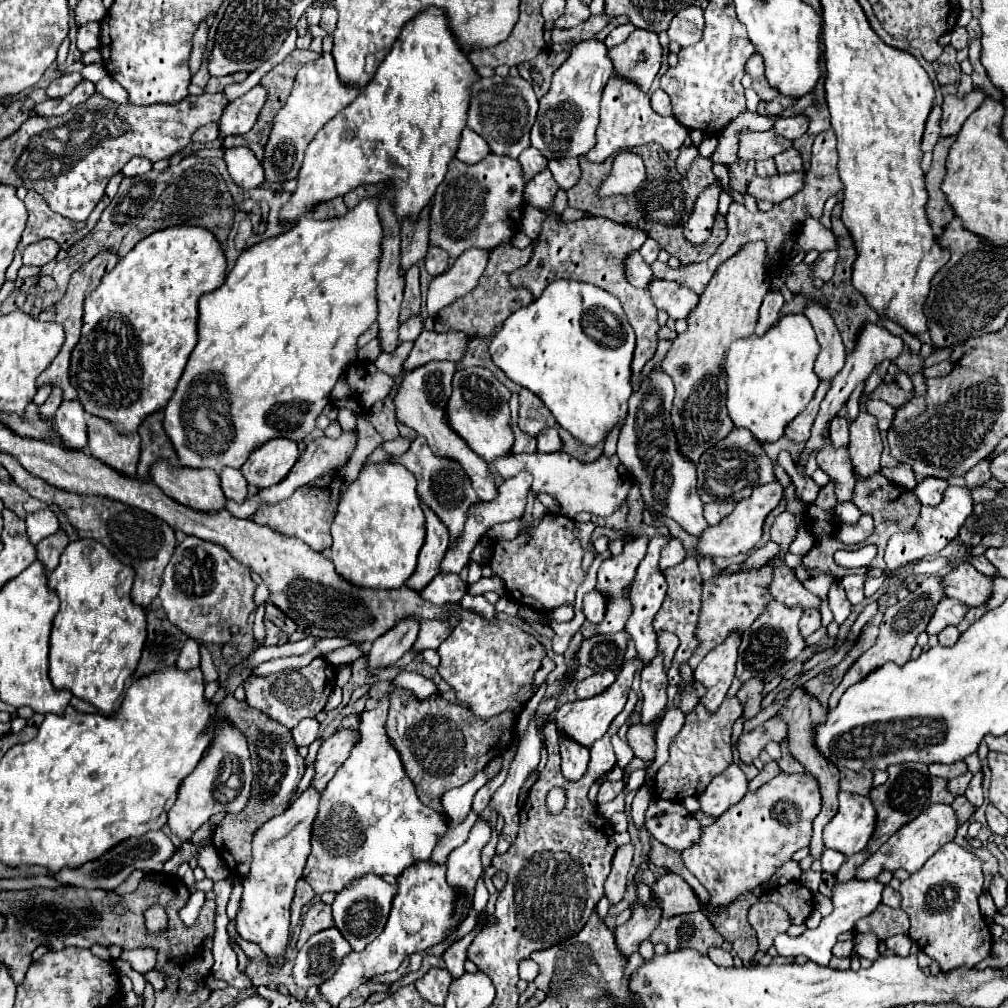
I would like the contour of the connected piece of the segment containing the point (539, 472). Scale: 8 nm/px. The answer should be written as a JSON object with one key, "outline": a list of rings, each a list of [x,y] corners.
{"outline":[[[552,452],[552,454],[510,454],[502,460],[494,460],[494,468],[498,474],[508,480],[514,474],[526,470],[534,476],[534,492],[546,492],[550,494],[558,504],[560,512],[568,518],[574,518],[578,512],[590,512],[596,516],[610,516],[614,514],[620,504],[626,500],[626,492],[632,484],[632,474],[624,468],[624,464],[618,460],[618,456],[600,456],[590,464],[578,462],[566,452]]]}

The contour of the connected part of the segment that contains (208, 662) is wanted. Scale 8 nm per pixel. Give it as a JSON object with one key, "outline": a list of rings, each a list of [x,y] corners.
{"outline":[[[200,648],[202,650],[202,664],[200,664],[200,670],[204,672],[204,682],[208,684],[208,682],[214,682],[216,678],[218,678],[218,670],[216,670],[216,666],[212,664],[212,656],[208,654],[208,648]]]}

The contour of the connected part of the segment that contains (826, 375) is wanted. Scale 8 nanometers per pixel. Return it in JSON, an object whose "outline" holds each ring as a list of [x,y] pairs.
{"outline":[[[806,308],[806,318],[810,320],[816,340],[820,344],[820,354],[814,364],[814,372],[824,380],[832,380],[844,366],[844,348],[842,348],[842,338],[838,336],[838,330],[834,328],[834,320],[826,316],[824,308]]]}

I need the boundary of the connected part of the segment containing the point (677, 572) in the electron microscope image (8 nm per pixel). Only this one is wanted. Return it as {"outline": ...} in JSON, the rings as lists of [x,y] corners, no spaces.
{"outline":[[[686,556],[680,566],[666,570],[664,578],[666,578],[668,590],[666,590],[666,598],[664,598],[658,614],[654,616],[654,628],[656,630],[670,630],[680,638],[678,652],[672,660],[672,668],[668,670],[668,682],[678,684],[680,682],[678,666],[686,664],[686,660],[690,658],[690,652],[698,646],[698,642],[694,640],[694,624],[698,622],[698,612],[700,612],[700,604],[702,604],[702,600],[700,600],[702,598],[702,578],[700,578],[700,572],[698,572],[696,556]]]}

